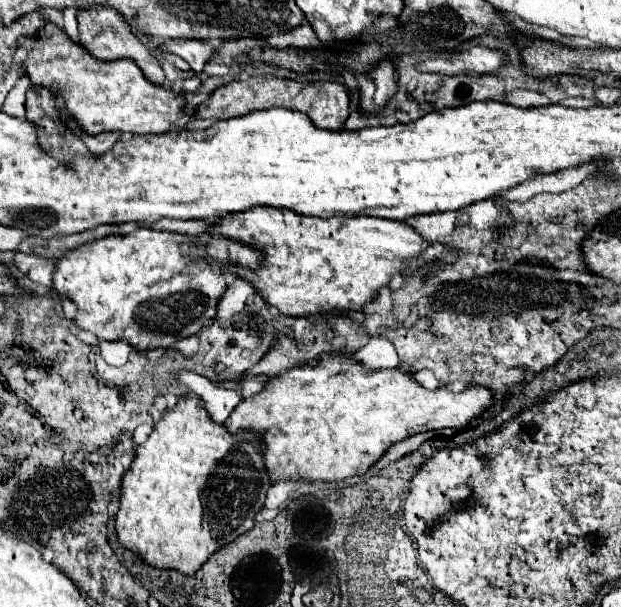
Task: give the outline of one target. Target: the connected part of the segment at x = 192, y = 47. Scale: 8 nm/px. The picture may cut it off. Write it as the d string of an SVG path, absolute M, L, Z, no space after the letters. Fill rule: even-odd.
M163 40L157 44L165 52L173 52L181 56L185 62L191 64L195 72L201 72L203 66L207 64L209 56L213 54L213 48L209 42L200 40Z

